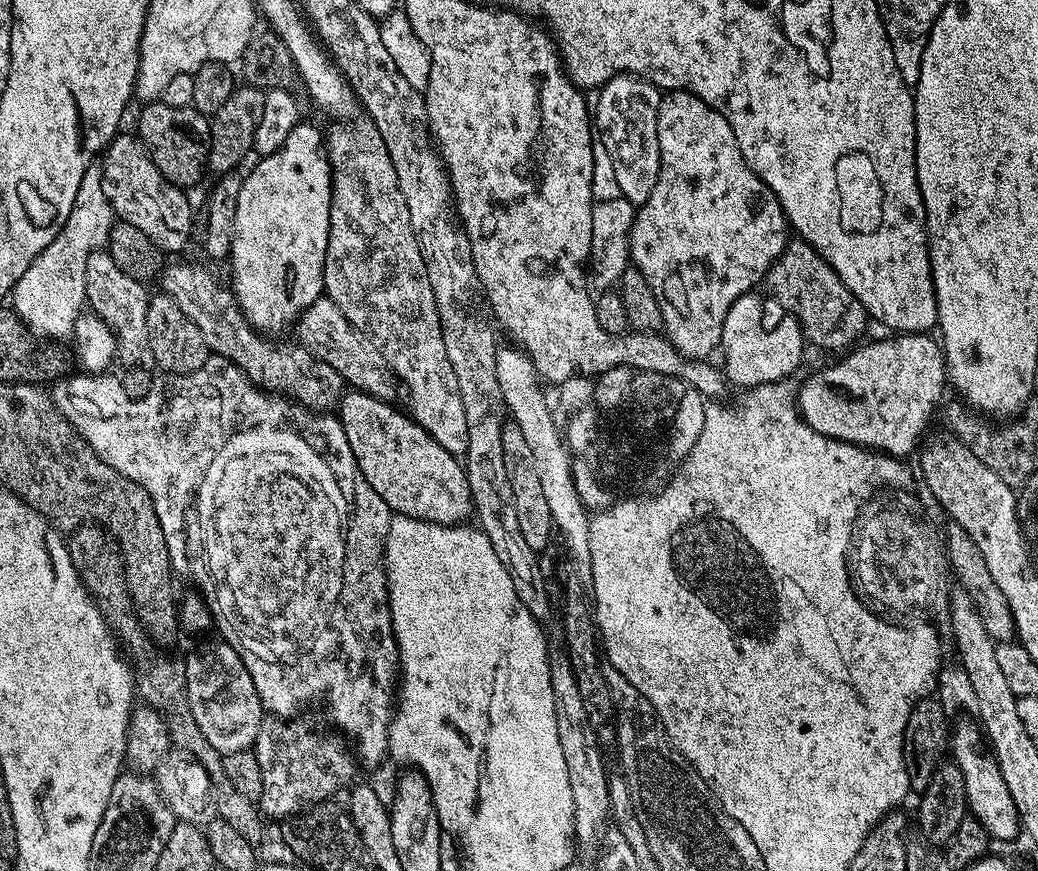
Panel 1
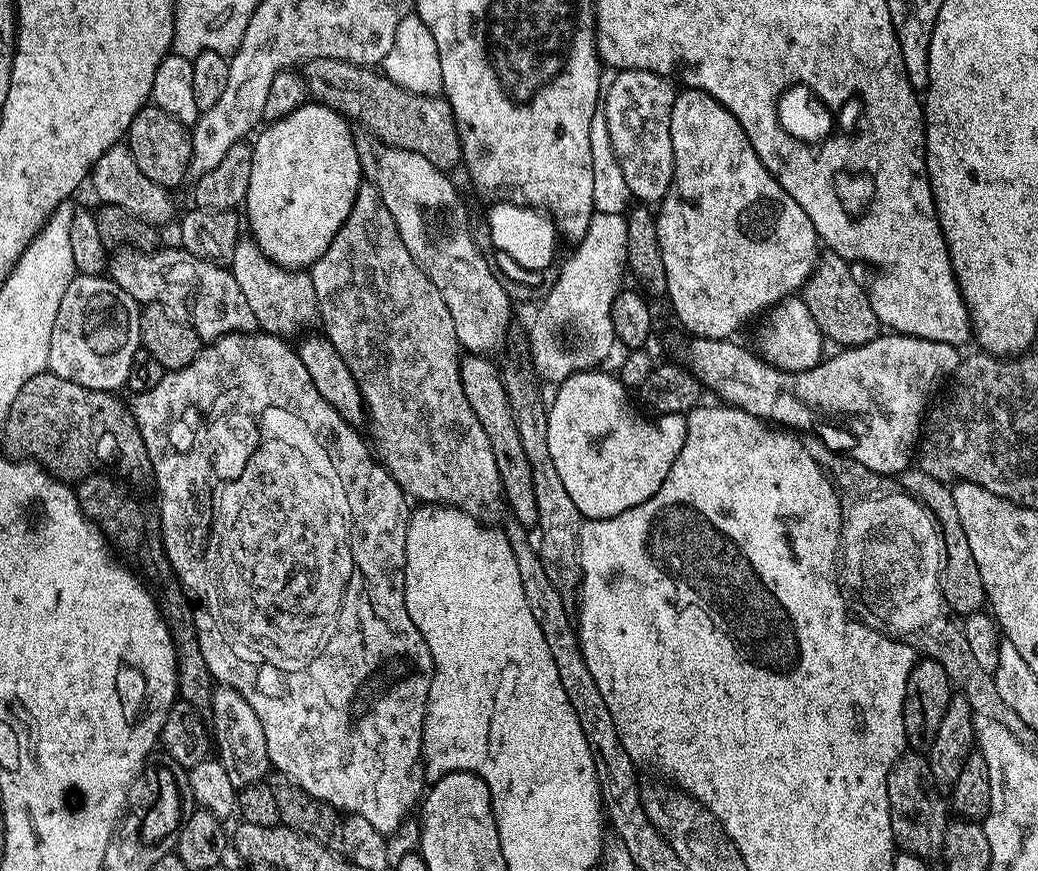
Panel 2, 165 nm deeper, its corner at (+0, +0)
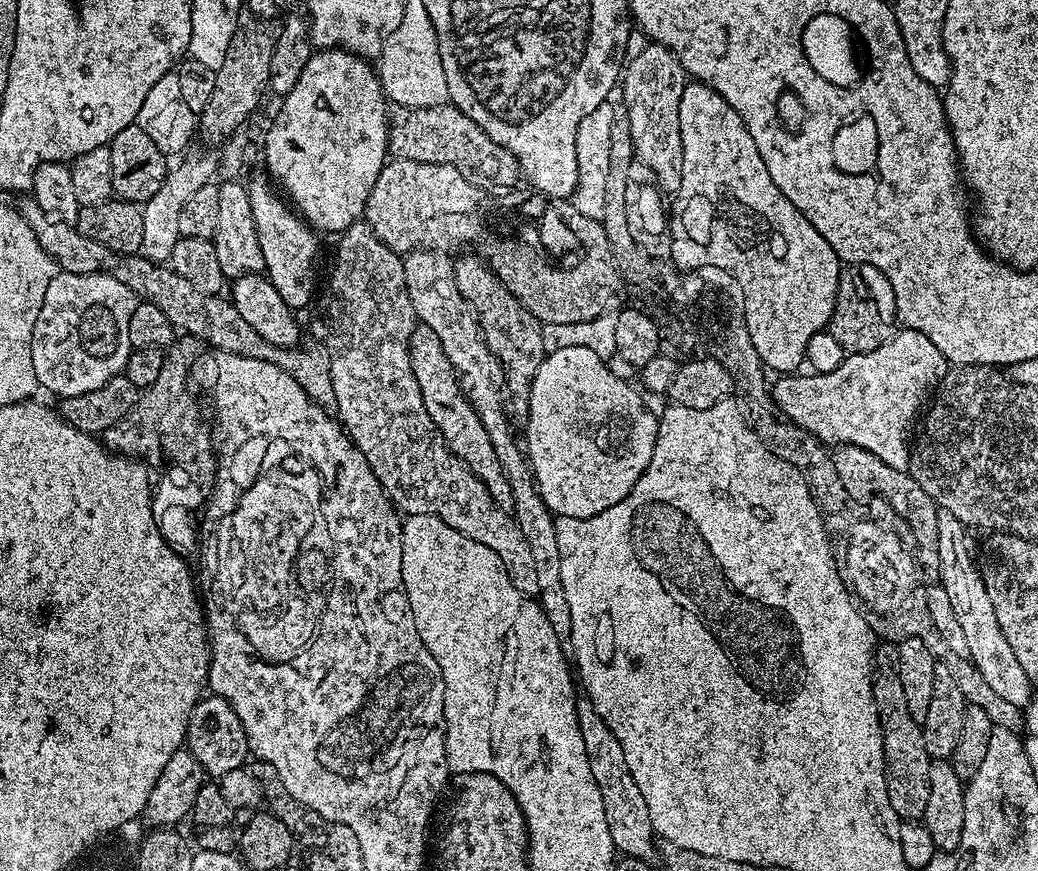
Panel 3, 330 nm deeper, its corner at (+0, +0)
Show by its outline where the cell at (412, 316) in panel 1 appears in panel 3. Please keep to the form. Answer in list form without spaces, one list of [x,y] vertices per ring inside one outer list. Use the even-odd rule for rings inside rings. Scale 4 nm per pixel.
[[[366,222],[351,224],[339,237],[336,261],[332,264],[332,277],[328,280],[324,316],[312,320],[312,332],[317,336],[325,354],[329,356],[330,374],[333,376],[335,411],[342,421],[354,447],[364,453],[366,462],[384,487],[388,499],[401,513],[408,516],[426,514],[437,516],[446,526],[458,530],[482,546],[490,546],[506,566],[510,582],[524,596],[538,597],[538,577],[534,571],[534,557],[526,534],[516,524],[512,512],[503,512],[490,498],[490,490],[475,476],[461,457],[448,449],[440,431],[434,426],[422,402],[422,390],[414,378],[408,353],[412,332],[418,326],[416,311],[408,293],[401,253],[389,249],[375,236]]]

